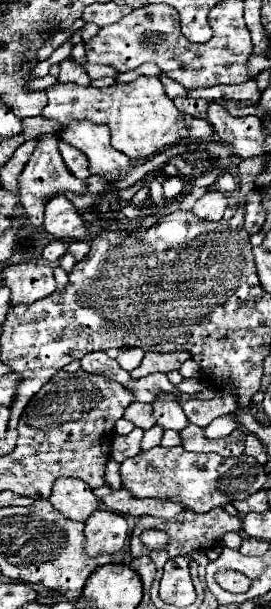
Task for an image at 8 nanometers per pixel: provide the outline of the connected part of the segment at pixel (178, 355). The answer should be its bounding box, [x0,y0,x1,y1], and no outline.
[130,351,192,379]

